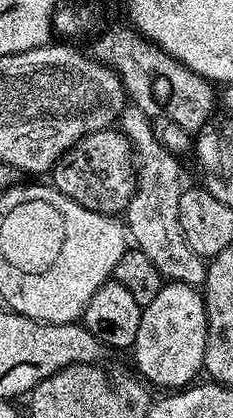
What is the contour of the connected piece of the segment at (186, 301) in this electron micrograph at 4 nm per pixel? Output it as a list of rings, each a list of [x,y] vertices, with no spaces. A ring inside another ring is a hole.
[[[167,282],[152,305],[142,308],[140,329],[132,348],[137,374],[162,389],[182,389],[199,378],[206,352],[206,300],[197,286]]]

